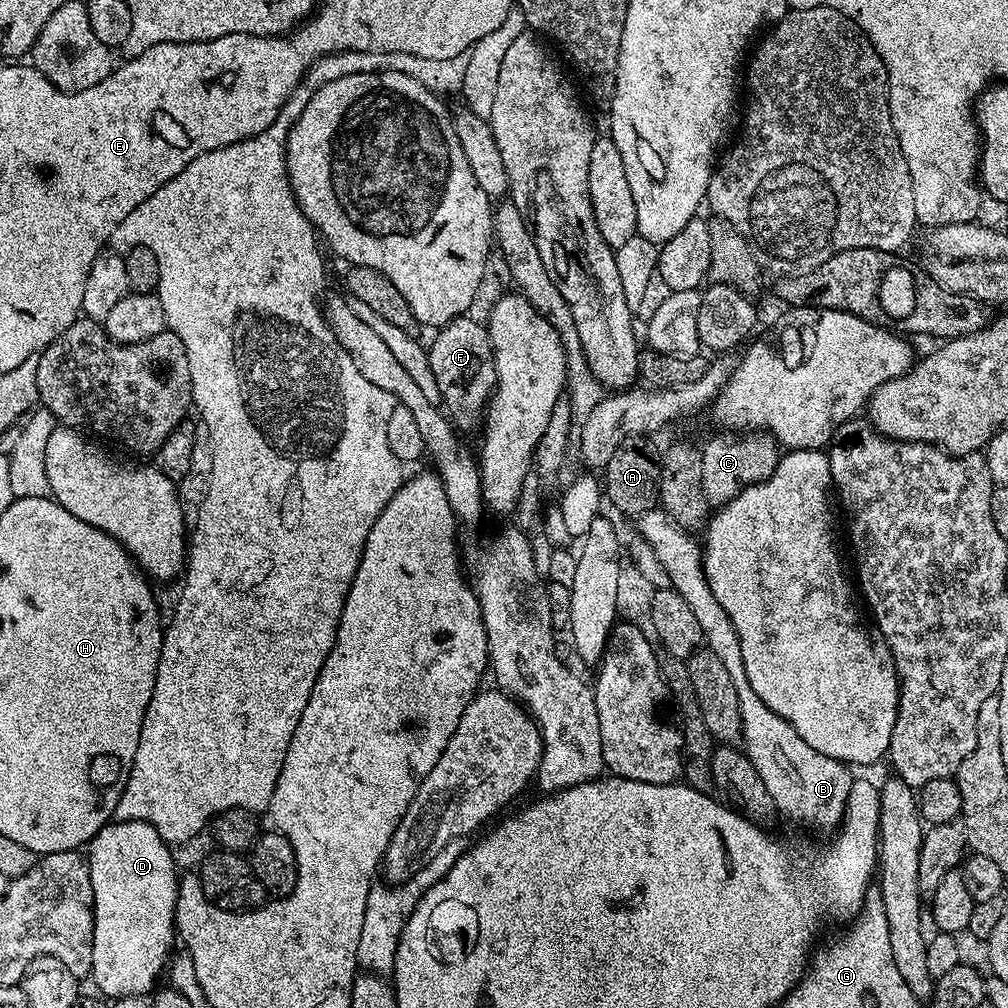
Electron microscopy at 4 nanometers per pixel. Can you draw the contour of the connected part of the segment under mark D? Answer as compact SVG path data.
M141 820L109 822L102 830L98 830L98 834L94 834L94 838L86 846L94 914L90 980L96 983L96 988L100 991L97 993L101 997L147 997L157 987L156 979L162 976L173 955L172 940L174 944L178 936L176 899L180 881L172 852L173 849L160 837L158 830Z

